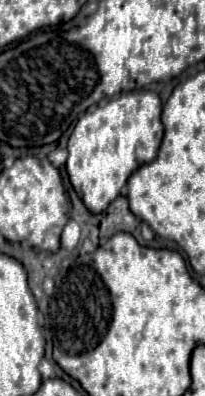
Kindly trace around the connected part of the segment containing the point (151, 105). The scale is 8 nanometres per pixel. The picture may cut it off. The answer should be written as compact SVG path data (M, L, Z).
M149 89L123 93L107 105L97 107L93 113L85 113L69 137L69 157L65 167L87 209L93 213L107 209L107 205L121 193L121 187L127 183L129 175L139 165L157 157L161 137L161 99Z

